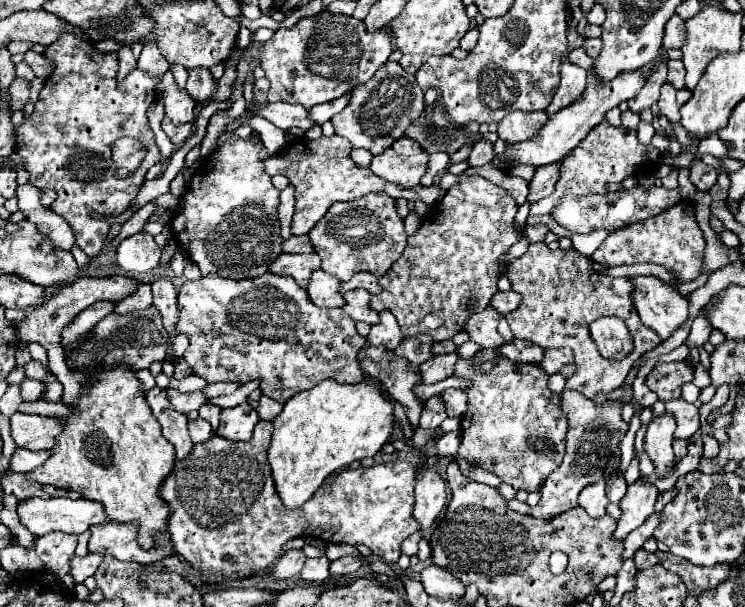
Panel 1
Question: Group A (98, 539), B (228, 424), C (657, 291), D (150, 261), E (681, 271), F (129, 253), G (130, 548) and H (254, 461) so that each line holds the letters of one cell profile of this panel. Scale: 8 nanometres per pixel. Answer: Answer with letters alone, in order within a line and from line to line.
A G
B
C
D F
E
H

